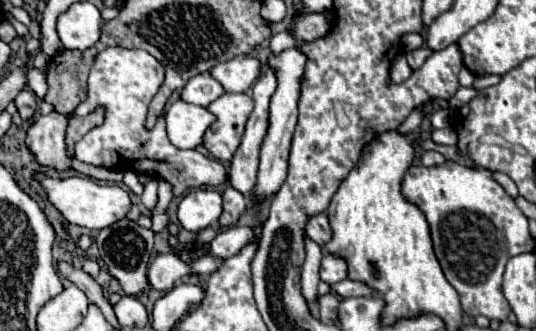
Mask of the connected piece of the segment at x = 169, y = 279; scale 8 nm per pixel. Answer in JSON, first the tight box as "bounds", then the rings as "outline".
{"bounds":[148,225,212,291],"outline":[[[168,225],[170,229],[170,245],[174,249],[172,255],[158,255],[150,261],[150,267],[148,267],[148,281],[154,289],[158,291],[168,291],[172,289],[178,281],[182,279],[188,279],[190,275],[202,275],[202,273],[212,273],[212,259],[204,259],[204,265],[184,265],[184,261],[180,261],[176,257],[176,247],[178,247],[178,225]]]}

